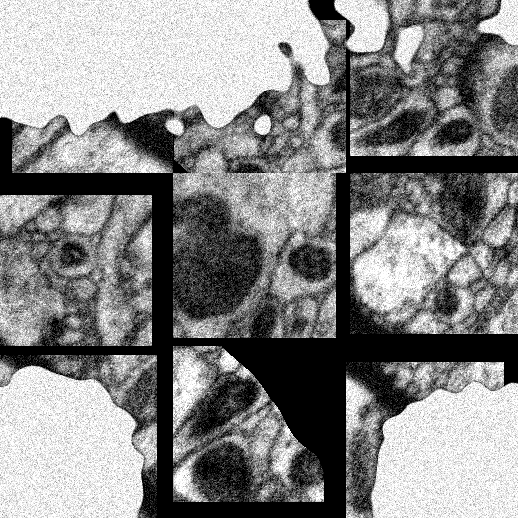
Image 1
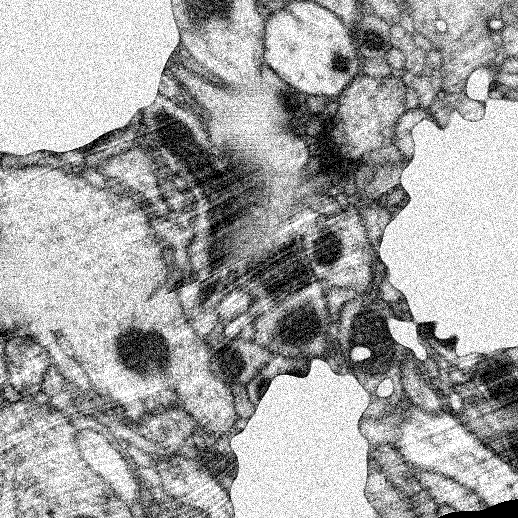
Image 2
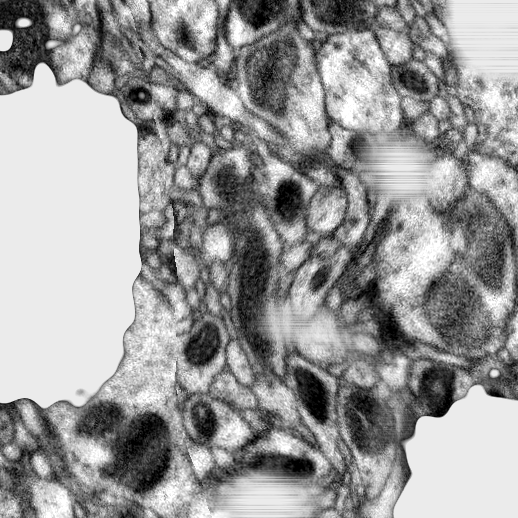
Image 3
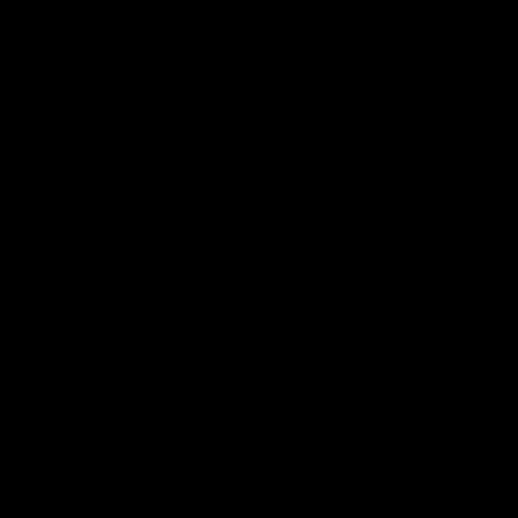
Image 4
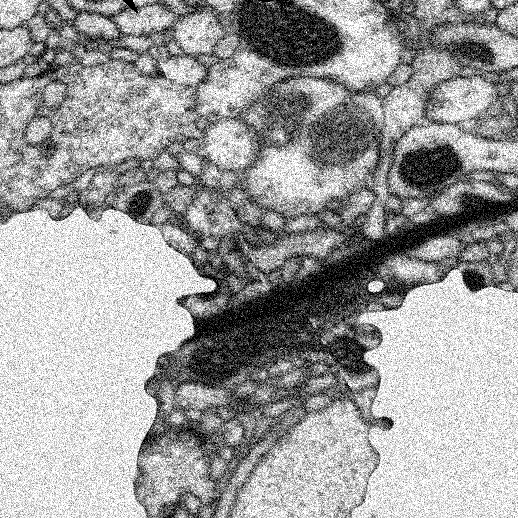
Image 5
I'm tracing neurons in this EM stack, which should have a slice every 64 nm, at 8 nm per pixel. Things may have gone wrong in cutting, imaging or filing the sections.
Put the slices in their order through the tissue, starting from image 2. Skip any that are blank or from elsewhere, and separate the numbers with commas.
2, 5, 3, 1

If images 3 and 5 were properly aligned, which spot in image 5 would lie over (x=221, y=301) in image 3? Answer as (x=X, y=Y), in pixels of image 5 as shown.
(x=329, y=368)

